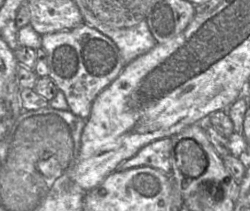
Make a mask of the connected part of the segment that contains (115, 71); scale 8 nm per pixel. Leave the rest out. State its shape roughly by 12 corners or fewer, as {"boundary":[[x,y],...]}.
{"boundary":[[87,24],[44,34],[49,78],[87,119],[127,65]]}

